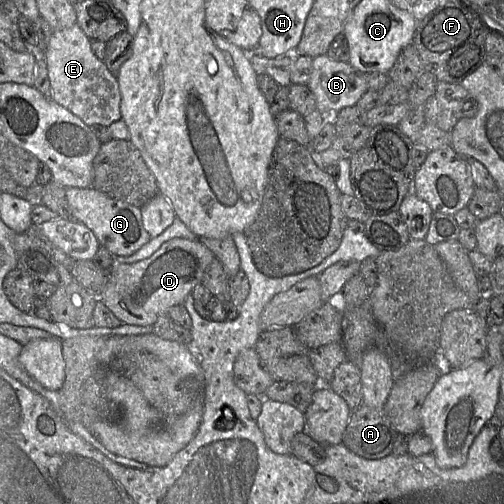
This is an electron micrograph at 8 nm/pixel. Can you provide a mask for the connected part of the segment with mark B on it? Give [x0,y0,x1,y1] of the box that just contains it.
[307,54,368,116]

